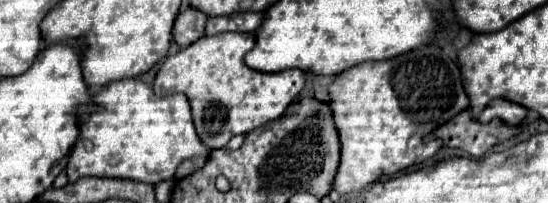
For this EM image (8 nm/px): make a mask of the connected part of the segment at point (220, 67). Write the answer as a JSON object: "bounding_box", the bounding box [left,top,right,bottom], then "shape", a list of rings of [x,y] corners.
{"bounding_box":[153,33,305,149],"shape":[[[221,33],[201,37],[197,43],[181,49],[165,59],[153,81],[157,97],[173,93],[187,95],[193,109],[193,123],[201,143],[207,149],[221,149],[233,135],[249,133],[273,119],[277,119],[305,85],[305,73],[281,71],[261,73],[243,63],[247,51],[253,49],[255,37],[251,33]]]}

